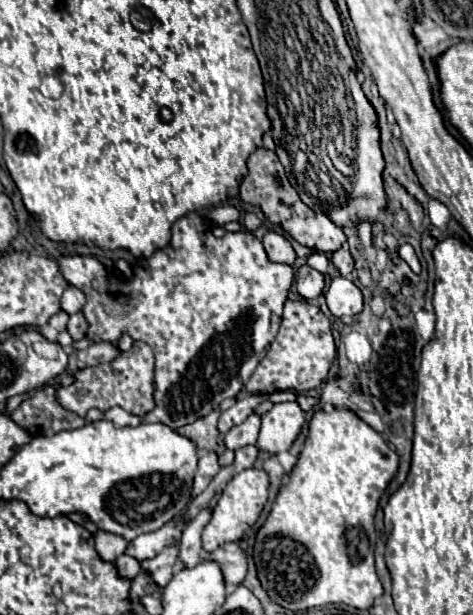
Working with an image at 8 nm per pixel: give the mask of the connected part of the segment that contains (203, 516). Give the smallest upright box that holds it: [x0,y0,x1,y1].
[179,510,211,568]

